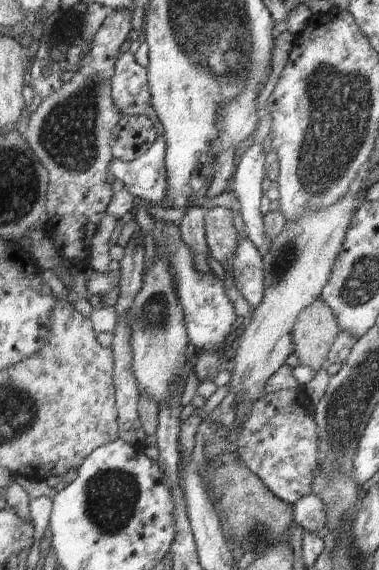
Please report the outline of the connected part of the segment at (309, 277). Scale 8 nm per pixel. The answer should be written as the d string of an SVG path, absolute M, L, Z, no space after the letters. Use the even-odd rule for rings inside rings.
M347 193L329 208L305 212L293 222L285 221L283 230L269 244L269 252L262 256L263 298L261 304L253 309L251 322L239 334L235 356L229 365L228 392L233 392L237 399L239 392L245 392L243 399L249 398L240 401L241 406L264 395L265 380L293 353L293 324L299 312L320 296L359 198L361 194Z

